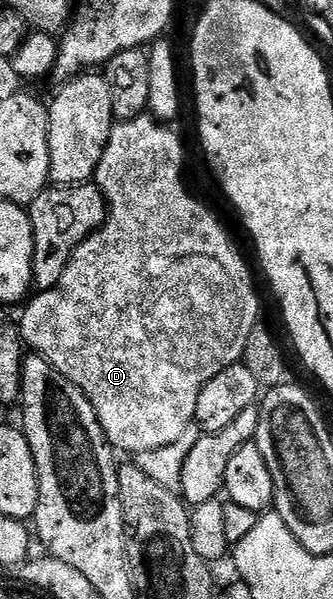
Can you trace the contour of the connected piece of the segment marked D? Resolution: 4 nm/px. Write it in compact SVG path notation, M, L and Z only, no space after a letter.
M147 113L138 115L136 119L116 122L111 128L109 145L105 145L105 153L97 165L93 180L95 186L107 198L107 219L102 227L93 232L71 255L61 281L57 281L53 289L39 291L36 299L32 298L22 308L23 319L18 320L24 344L34 354L47 359L49 365L57 369L57 373L61 373L73 386L79 387L85 393L85 397L97 413L107 442L119 453L156 451L165 445L176 443L195 423L197 397L201 397L201 389L205 389L205 385L209 385L209 381L213 381L213 377L217 377L221 369L229 369L242 360L249 335L260 322L259 299L255 296L255 283L251 280L251 271L247 268L242 253L235 248L234 241L227 236L226 229L219 224L218 217L187 192L187 187L183 184L183 143L171 130L170 126L160 123Z

